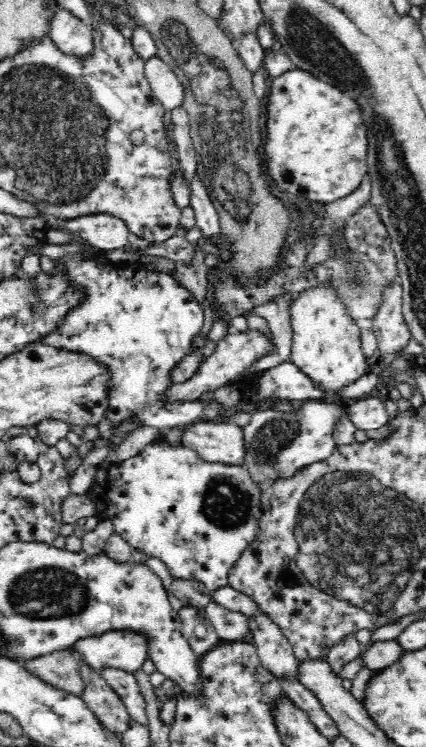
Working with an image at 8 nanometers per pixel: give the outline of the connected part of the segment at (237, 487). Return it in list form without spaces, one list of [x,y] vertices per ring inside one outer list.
[[[163,439],[148,444],[138,456],[100,466],[92,476],[87,495],[94,503],[96,517],[110,521],[116,536],[133,549],[158,558],[175,579],[198,581],[214,590],[228,585],[230,569],[259,537],[264,518],[261,498],[265,486],[256,482],[243,465],[208,462],[186,442],[172,446]]]

